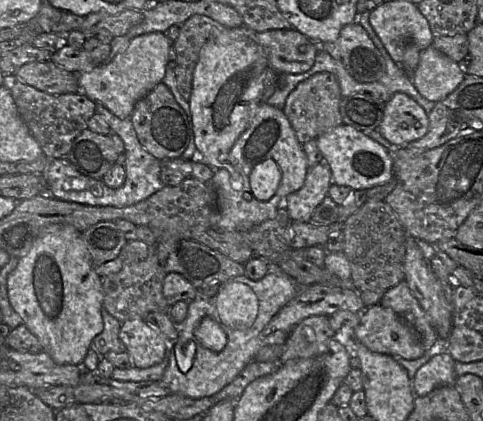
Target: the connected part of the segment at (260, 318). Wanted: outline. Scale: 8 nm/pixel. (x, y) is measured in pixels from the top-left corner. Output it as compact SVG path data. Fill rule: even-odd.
M271 266L271 271L265 275L262 279L260 280L251 280L248 279L245 276L237 276L231 279L230 281L227 281L225 283L222 283L220 285L220 288L216 295L210 297L210 298L196 298L193 301L188 303L188 313L186 319L183 321L183 323L179 324L179 335L176 341L173 343L167 343L169 344L170 347L170 354L169 354L169 363L167 368L164 371L164 375L160 381L162 381L170 390L170 393L177 393L181 394L184 396L188 396L191 398L203 398L203 397L211 397L215 394L217 394L222 388L224 388L226 385L228 385L230 382L232 382L236 376L251 362L255 359L256 355L258 352L265 346L270 346L274 344L284 344L285 340L288 336L288 334L282 330L275 330L271 332L268 335L263 335L263 330L267 327L269 322L272 320L272 318L276 315L276 313L289 301L291 300L298 292L299 289L301 288L301 285L299 285L296 281L294 281L291 277L283 273L279 268L276 266ZM204 318L210 318L214 320L220 327L221 329L225 332L227 336L227 344L225 348L219 352L211 351L207 348L205 348L199 341L196 336L196 325L197 323L204 319Z

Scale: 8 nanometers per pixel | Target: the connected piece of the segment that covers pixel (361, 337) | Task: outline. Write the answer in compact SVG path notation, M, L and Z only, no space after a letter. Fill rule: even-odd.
M380 304L365 308L350 340L366 346L370 351L406 360L425 354L418 335L392 309Z

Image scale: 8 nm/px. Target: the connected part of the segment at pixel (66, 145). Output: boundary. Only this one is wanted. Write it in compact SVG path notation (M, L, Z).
M5 75L3 86L10 91L22 120L49 159L67 157L74 140L88 128L88 120L96 113L96 103L81 92L48 94L22 84L14 75Z

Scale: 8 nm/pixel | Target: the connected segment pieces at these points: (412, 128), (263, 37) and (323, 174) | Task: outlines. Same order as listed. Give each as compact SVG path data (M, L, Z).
M395 93L386 103L379 133L399 148L423 137L429 127L428 114L408 95Z
M293 27L256 33L254 41L267 54L271 68L280 74L307 72L318 53L311 39Z
M317 165L308 168L304 185L298 191L287 196L283 207L294 223L307 223L315 208L328 196L332 185L329 167Z

